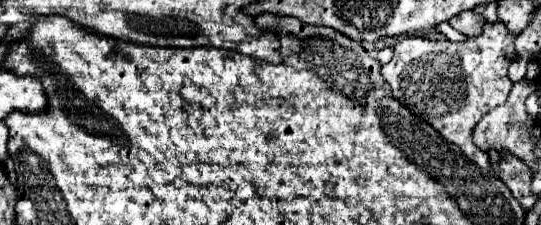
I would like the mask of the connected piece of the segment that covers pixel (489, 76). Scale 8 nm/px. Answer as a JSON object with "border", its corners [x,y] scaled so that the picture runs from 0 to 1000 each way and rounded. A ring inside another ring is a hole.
{"border":[[[900,98],[893,151],[863,169],[863,187],[830,187],[811,151],[745,169],[730,196],[723,276],[704,293],[704,329],[723,382],[730,444],[741,444],[741,462],[749,462],[767,516],[778,516],[778,533],[797,551],[815,587],[815,604],[845,640],[889,756],[908,764],[904,684],[874,649],[871,596],[893,507],[933,462],[948,382],[937,338],[948,258],[956,258],[952,160],[933,124],[933,107]],[[815,231],[823,249],[815,249]],[[933,231],[937,249],[930,249]]]}

